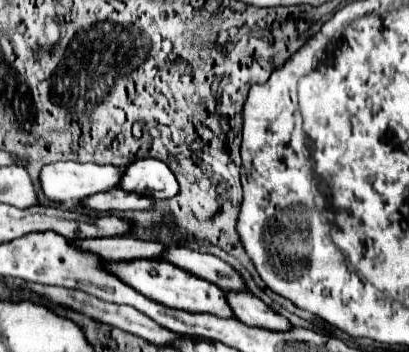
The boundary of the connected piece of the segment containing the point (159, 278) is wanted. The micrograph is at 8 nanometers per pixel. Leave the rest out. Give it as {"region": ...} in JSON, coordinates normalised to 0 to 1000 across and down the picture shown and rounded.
{"region":[[[320,736],[320,741],[257,741],[247,747],[252,759],[262,759],[267,776],[276,776],[281,787],[291,787],[301,804],[311,804],[315,815],[335,821],[340,832],[350,832],[364,849],[379,849],[384,861],[399,861],[408,872],[423,878],[447,878],[462,889],[521,889],[535,901],[570,901],[565,872],[555,866],[555,849],[545,838],[545,827],[501,798],[487,793],[408,741],[364,741],[364,736]]]}

